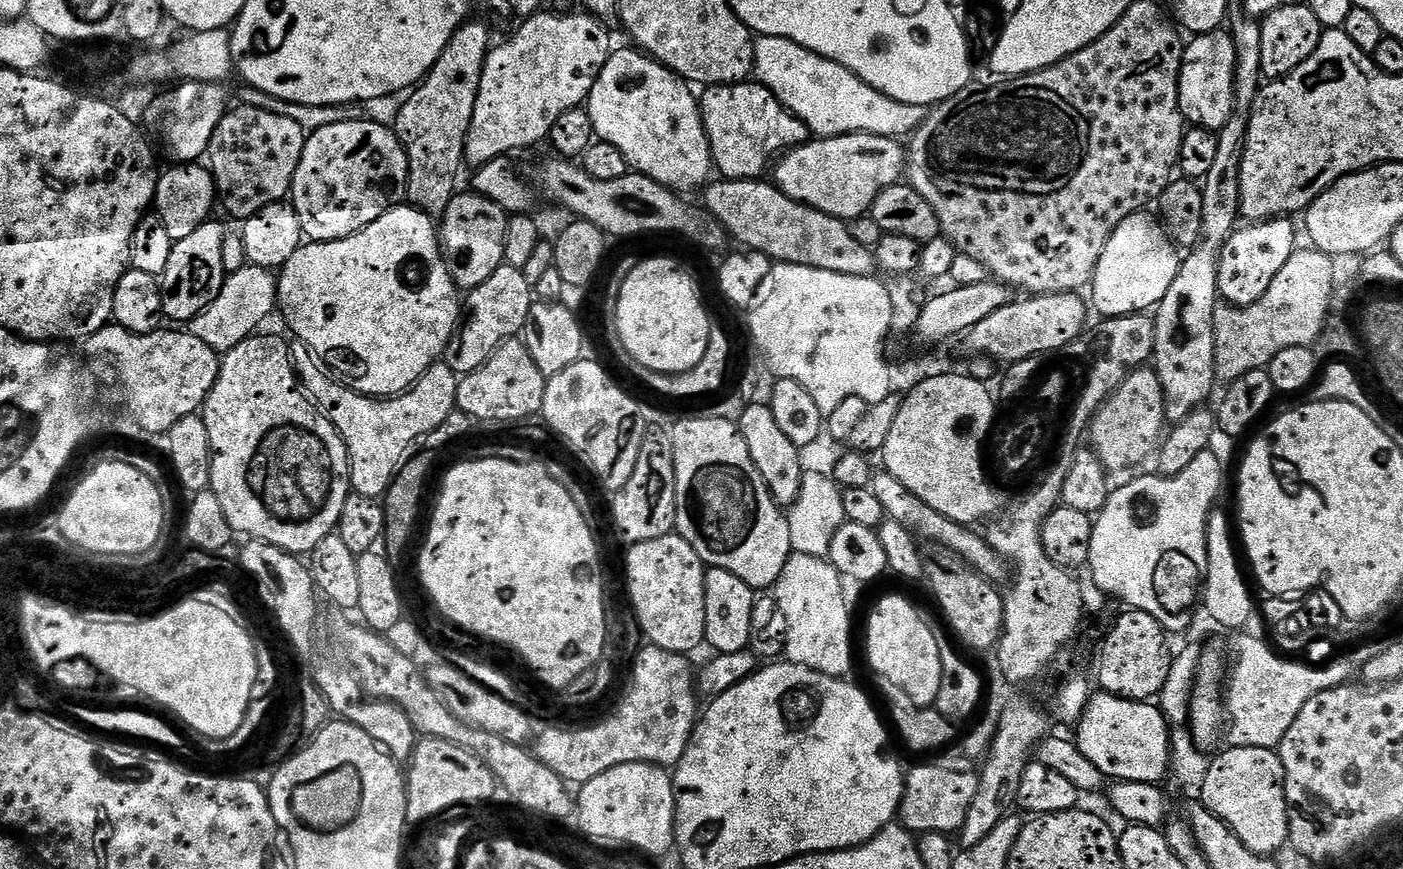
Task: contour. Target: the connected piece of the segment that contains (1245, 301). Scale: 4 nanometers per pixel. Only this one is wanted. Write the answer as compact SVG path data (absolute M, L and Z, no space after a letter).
M1288 218L1248 222L1228 235L1219 253L1216 290L1221 301L1231 304L1233 308L1245 308L1258 302L1262 294L1270 290L1270 282L1278 278L1278 270L1282 270L1282 266L1286 266L1286 262L1290 262L1292 255L1298 251L1296 228L1292 223Z

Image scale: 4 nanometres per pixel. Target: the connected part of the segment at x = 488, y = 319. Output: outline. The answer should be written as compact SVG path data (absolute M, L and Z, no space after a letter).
M501 264L482 286L471 289L463 297L460 310L460 323L444 351L442 362L458 378L469 376L500 349L507 340L519 337L524 331L524 323L534 303L534 286L526 282L523 268Z

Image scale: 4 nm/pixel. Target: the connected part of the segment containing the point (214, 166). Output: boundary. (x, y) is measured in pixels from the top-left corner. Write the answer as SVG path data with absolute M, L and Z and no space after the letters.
M239 107L233 112L232 109L225 111L224 117L212 132L206 153L206 167L212 174L213 183L216 184L219 207L224 207L237 222L243 222L258 214L258 210L266 210L266 206L289 199L294 174L302 158L306 130L298 126L298 122L293 122L291 118L282 114L270 114L261 108Z

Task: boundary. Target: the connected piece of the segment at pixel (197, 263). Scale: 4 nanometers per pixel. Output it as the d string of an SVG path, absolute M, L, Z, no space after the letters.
M215 222L198 226L190 238L175 241L166 270L158 277L162 294L162 310L167 319L189 322L216 298L225 282L226 273L222 266L222 244L226 228Z

